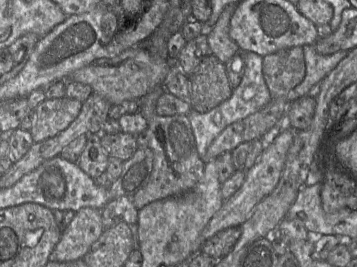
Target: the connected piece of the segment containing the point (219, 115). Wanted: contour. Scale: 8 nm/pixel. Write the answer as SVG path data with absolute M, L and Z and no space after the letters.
M245 52L245 71L240 84L233 89L232 95L229 99L222 102L217 107L204 113L199 113L191 110L187 115L194 139L195 145L200 158L205 158L206 152L213 140L229 125L240 121L251 114L261 110L271 100L269 89L265 83L262 63L263 57L254 52Z

